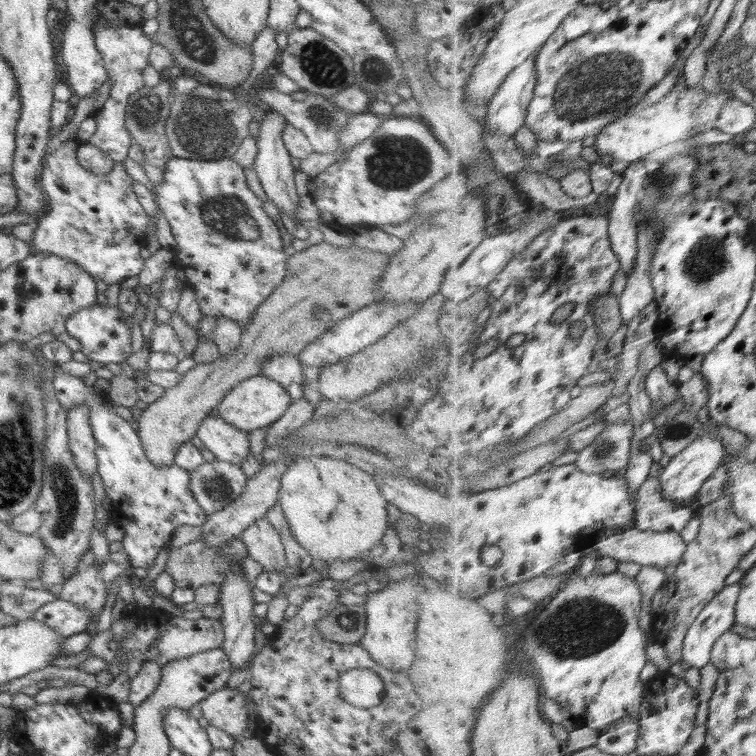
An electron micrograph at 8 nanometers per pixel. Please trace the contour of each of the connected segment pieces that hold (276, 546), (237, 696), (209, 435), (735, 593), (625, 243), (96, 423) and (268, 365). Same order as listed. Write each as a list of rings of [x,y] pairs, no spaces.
[[[267,518],[256,520],[241,533],[240,538],[260,571],[267,573],[282,572],[287,566],[284,544],[276,528]]]
[[[226,686],[211,692],[198,706],[210,725],[224,730],[235,742],[252,735],[248,730],[245,694],[240,691]]]
[[[208,414],[197,430],[198,438],[216,459],[238,466],[250,454],[248,435],[228,424],[220,415]]]
[[[743,584],[730,585],[701,612],[685,640],[684,662],[704,668],[711,663],[716,643],[737,625],[737,606]]]
[[[636,161],[627,168],[623,174],[623,182],[616,193],[613,210],[610,214],[612,248],[619,255],[621,268],[625,271],[627,278],[633,274],[635,264],[637,264],[637,260],[639,259],[639,227],[635,212],[639,206],[640,198],[644,193],[644,184],[646,184],[647,179],[650,177],[649,172],[651,169],[652,165],[646,161]]]
[[[58,367],[56,376],[53,378],[53,387],[57,401],[65,408],[66,412],[73,406],[86,405],[88,401],[91,403],[89,409],[90,426],[97,444],[95,455],[98,459],[98,472],[103,482],[106,498],[110,499],[110,516],[115,518],[116,524],[126,531],[122,540],[124,546],[122,551],[126,552],[130,557],[129,564],[131,568],[150,569],[154,565],[154,560],[156,560],[160,550],[171,543],[172,535],[178,527],[188,525],[201,528],[207,520],[204,510],[200,509],[198,502],[196,502],[190,491],[189,472],[176,464],[172,466],[154,466],[144,454],[137,431],[132,428],[128,421],[114,412],[112,402],[98,403],[95,401],[93,390],[88,389],[82,378],[64,373]]]
[[[282,355],[267,358],[261,364],[260,375],[281,384],[291,396],[292,403],[304,396],[302,385],[308,384],[298,356]]]

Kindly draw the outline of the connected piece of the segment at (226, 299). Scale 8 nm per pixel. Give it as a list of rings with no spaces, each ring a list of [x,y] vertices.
[[[173,156],[163,169],[164,178],[162,182],[154,183],[154,190],[176,240],[174,267],[184,270],[185,278],[195,289],[195,299],[204,317],[228,317],[244,329],[256,309],[286,277],[290,251],[282,246],[276,223],[268,217],[262,208],[263,202],[246,184],[243,166],[232,157],[201,161]]]

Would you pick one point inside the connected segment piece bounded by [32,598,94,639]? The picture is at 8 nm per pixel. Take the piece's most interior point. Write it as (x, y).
(66, 619)

